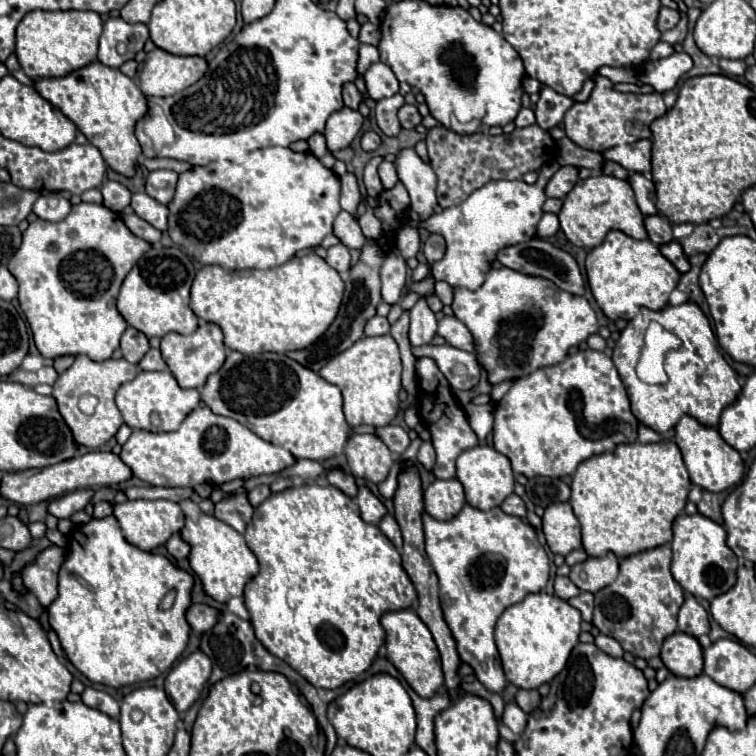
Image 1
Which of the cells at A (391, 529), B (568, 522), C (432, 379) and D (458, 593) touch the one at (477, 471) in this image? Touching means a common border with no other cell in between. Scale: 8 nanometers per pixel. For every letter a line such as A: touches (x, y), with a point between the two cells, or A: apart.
A: apart
B: apart
C: touches (460, 454)
D: touches (481, 509)

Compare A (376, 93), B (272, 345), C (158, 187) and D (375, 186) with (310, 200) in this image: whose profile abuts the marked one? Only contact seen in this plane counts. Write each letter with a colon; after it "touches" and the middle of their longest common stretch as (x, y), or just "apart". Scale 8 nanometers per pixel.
A: apart
B: touches (248, 268)
C: touches (175, 190)
D: apart

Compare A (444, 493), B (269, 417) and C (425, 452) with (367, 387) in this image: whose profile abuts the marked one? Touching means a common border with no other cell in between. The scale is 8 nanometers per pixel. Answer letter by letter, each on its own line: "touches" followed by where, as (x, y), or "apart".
A: apart
B: touches (341, 396)
C: apart

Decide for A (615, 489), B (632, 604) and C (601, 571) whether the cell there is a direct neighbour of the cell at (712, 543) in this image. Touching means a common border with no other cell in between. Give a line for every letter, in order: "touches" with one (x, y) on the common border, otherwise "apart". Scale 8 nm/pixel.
A: touches (672, 524)
B: touches (670, 570)
C: apart

